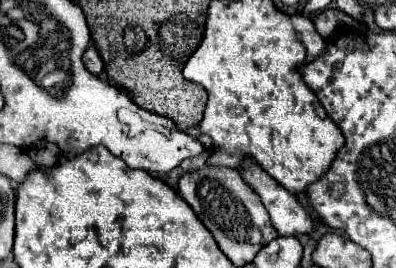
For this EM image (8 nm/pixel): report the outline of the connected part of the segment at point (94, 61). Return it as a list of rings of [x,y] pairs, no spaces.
[[[95,45],[87,47],[87,51],[83,53],[83,63],[85,63],[85,67],[87,67],[91,73],[95,73],[95,75],[99,75],[99,73],[103,71],[103,59],[99,57]]]

